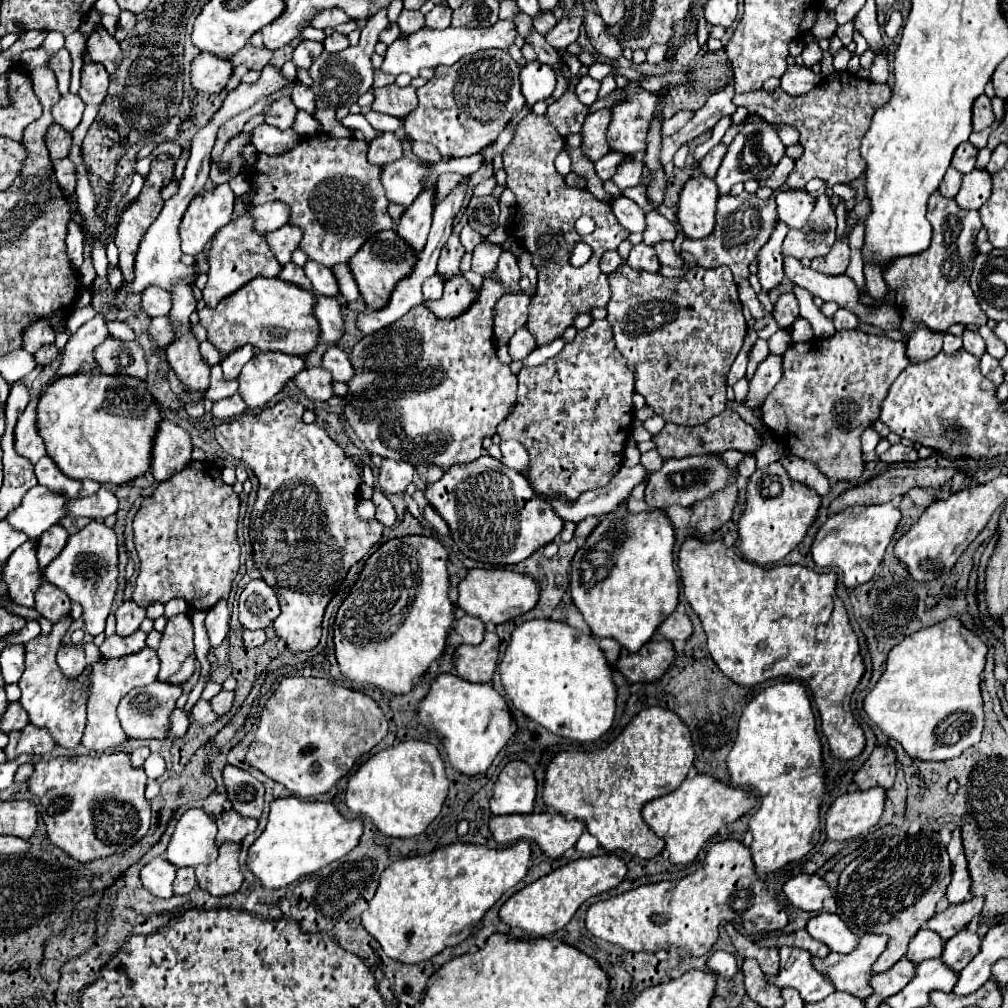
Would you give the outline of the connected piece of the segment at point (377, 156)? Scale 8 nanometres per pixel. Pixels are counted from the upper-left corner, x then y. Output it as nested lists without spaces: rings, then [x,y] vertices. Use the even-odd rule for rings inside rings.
[[[383,132],[379,134],[371,144],[369,144],[369,162],[377,166],[385,166],[385,162],[395,162],[403,158],[403,146],[401,140],[393,132]]]

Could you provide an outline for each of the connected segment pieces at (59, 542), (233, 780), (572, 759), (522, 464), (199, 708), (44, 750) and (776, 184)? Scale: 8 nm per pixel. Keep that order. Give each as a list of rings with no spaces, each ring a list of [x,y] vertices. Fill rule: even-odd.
[[[55,524],[45,534],[41,534],[41,538],[37,540],[37,558],[41,568],[45,568],[53,558],[59,556],[59,552],[67,544],[67,538],[69,534],[61,524]]]
[[[227,766],[223,772],[223,780],[233,808],[241,816],[259,820],[263,810],[263,794],[265,794],[263,784],[247,770],[241,770],[237,766]]]
[[[645,708],[605,750],[557,754],[545,774],[543,800],[559,814],[583,820],[607,852],[625,850],[639,858],[655,858],[663,852],[665,840],[645,824],[641,810],[649,800],[673,792],[685,780],[693,760],[689,726],[671,710]]]
[[[501,444],[501,452],[503,452],[501,462],[505,466],[527,474],[527,470],[529,470],[529,454],[527,454],[523,444]]]
[[[197,700],[197,704],[193,706],[193,720],[199,724],[213,724],[219,720],[219,716],[213,712],[213,708],[209,706],[207,700]]]
[[[27,724],[19,732],[9,734],[9,744],[5,748],[5,754],[9,760],[15,760],[21,754],[39,754],[45,756],[55,748],[55,742],[47,730],[41,730],[33,724]]]
[[[789,156],[781,158],[781,162],[777,164],[777,168],[773,170],[773,176],[771,176],[769,180],[761,180],[761,186],[769,186],[769,188],[773,188],[773,190],[781,188],[781,186],[785,184],[789,172],[793,170],[793,164],[795,164],[795,162],[793,162]]]

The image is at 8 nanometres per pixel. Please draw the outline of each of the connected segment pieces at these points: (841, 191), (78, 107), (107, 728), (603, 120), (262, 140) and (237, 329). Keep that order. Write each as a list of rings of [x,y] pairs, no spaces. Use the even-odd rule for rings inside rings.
[[[835,184],[831,190],[845,200],[845,216],[849,216],[849,212],[851,212],[853,206],[855,206],[855,196],[857,196],[855,190],[853,190],[849,184]]]
[[[77,94],[61,96],[61,100],[53,106],[53,118],[57,124],[61,124],[67,132],[73,132],[73,128],[81,122],[83,114],[83,102]]]
[[[143,648],[137,654],[129,654],[117,660],[95,662],[93,674],[91,674],[91,696],[87,702],[87,728],[81,744],[89,750],[107,750],[107,748],[121,746],[127,740],[127,734],[123,732],[115,716],[115,708],[129,690],[155,682],[157,672],[159,672],[159,658],[157,658],[157,652],[151,648]]]
[[[603,108],[603,110],[589,114],[585,124],[583,124],[581,148],[583,148],[583,152],[587,150],[587,156],[591,158],[591,162],[597,162],[599,158],[603,158],[605,154],[611,152],[607,142],[605,142],[605,130],[609,126],[609,118],[611,118],[609,108]]]
[[[263,124],[257,126],[253,130],[253,146],[259,154],[283,154],[287,150],[291,150],[291,146],[295,146],[301,138],[295,134],[295,130],[279,130]]]
[[[253,278],[241,290],[221,300],[217,308],[205,306],[199,310],[199,320],[207,328],[207,340],[223,356],[245,344],[253,348],[261,346],[263,352],[271,350],[305,356],[315,350],[321,338],[321,328],[313,318],[313,298],[317,298],[315,292],[301,290],[291,282],[279,278]]]

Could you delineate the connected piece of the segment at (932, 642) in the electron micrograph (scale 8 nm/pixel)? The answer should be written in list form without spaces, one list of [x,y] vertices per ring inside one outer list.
[[[947,618],[935,626],[929,626],[925,630],[919,630],[917,634],[911,634],[909,638],[905,638],[901,644],[897,644],[887,658],[887,666],[885,666],[885,674],[879,678],[877,686],[867,694],[865,698],[865,712],[869,714],[869,718],[891,738],[895,738],[911,758],[917,760],[949,760],[949,758],[957,758],[961,756],[967,748],[975,746],[981,740],[981,732],[983,732],[983,724],[985,724],[985,714],[983,714],[983,698],[981,698],[981,672],[985,668],[985,656],[987,656],[987,644],[969,628],[965,628],[961,624],[959,618]]]

